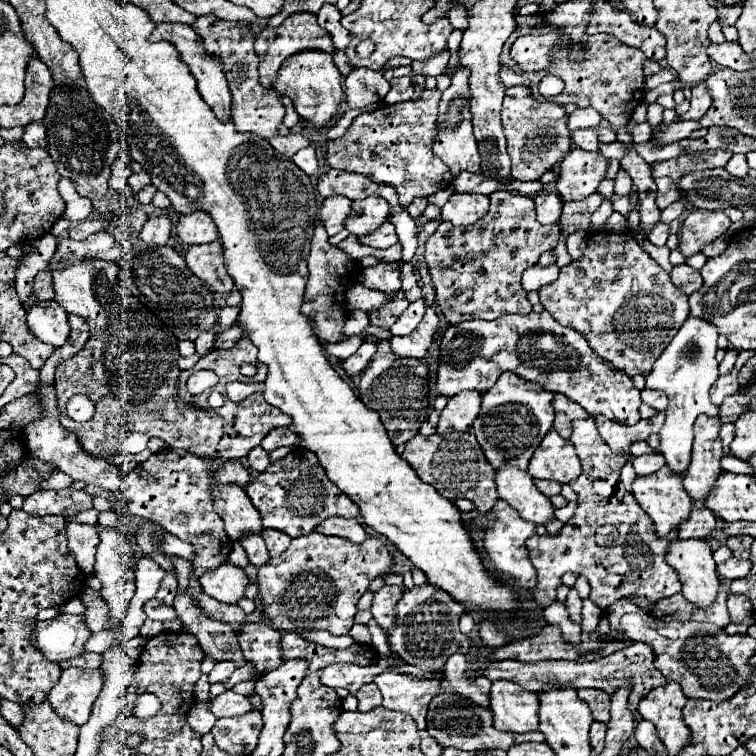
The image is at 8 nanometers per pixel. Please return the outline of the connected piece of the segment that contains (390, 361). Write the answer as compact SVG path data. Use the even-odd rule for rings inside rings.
M388 340L378 344L378 352L370 360L368 368L358 376L358 380L354 378L354 382L358 382L356 388L360 400L380 414L380 420L394 446L406 444L410 438L414 438L420 430L420 424L432 410L428 402L428 364L424 360L396 356Z

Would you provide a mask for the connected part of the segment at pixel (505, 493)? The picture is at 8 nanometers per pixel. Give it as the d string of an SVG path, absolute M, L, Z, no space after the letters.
M504 464L504 468L496 470L494 482L498 488L498 496L506 500L524 520L546 524L554 518L550 498L534 486L534 478L528 472L518 470L512 464Z

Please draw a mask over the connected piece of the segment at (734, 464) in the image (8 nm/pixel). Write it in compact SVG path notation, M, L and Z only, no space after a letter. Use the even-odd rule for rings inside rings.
M730 454L722 456L720 466L722 466L722 470L730 470L734 474L752 474L752 468L744 460L740 460L736 456L730 456Z

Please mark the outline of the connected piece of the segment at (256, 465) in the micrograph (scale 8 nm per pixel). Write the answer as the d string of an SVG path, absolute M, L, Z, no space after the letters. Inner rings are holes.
M256 446L256 448L248 454L248 464L250 464L252 470L262 472L262 470L270 464L270 460L268 460L268 452L266 452L262 446Z

